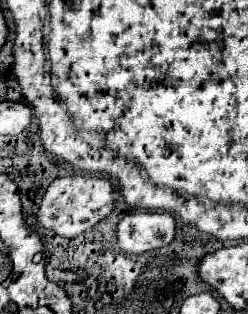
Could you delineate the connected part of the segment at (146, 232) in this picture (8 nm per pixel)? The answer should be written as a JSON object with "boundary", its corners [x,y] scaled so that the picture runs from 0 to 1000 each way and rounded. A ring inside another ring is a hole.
{"boundary":[[[516,678],[476,710],[476,780],[508,806],[589,806],[694,774],[710,704],[685,678]]]}

